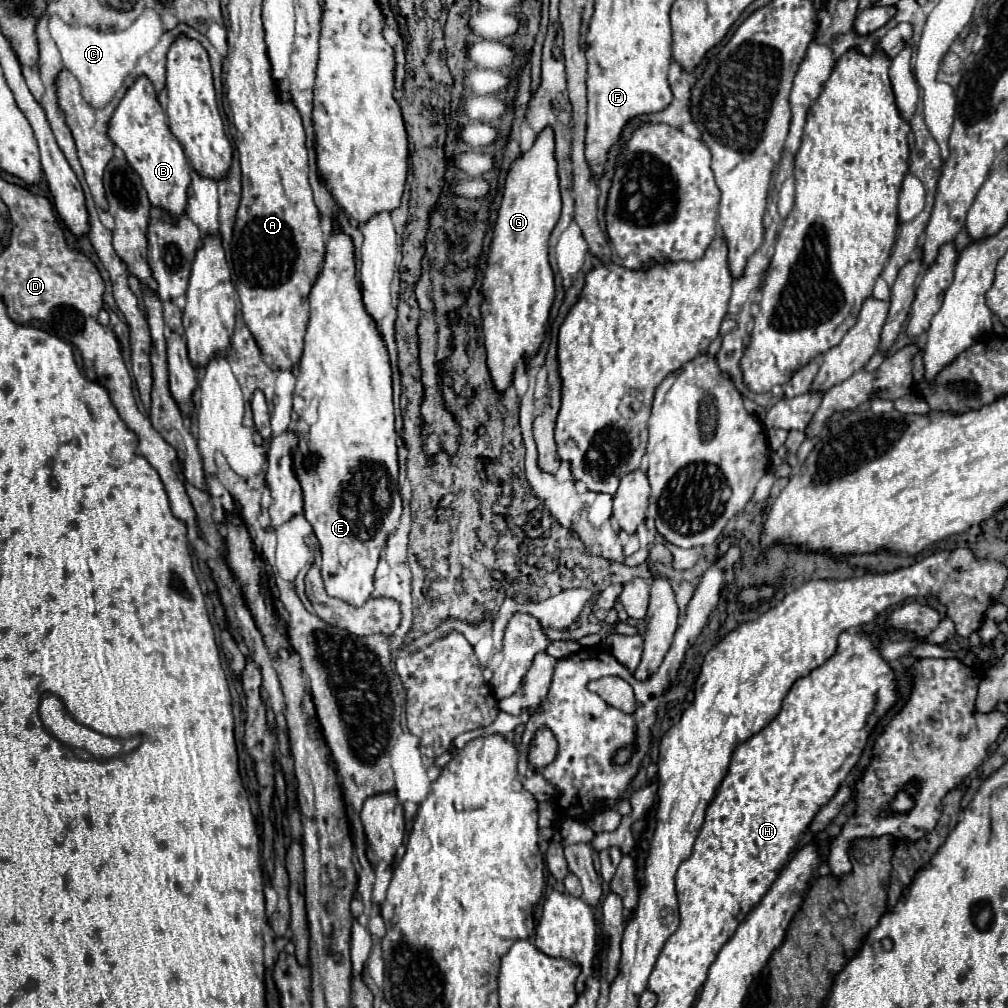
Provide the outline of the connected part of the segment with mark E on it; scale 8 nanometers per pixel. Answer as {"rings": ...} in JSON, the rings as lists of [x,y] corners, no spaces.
{"rings":[[[338,225],[332,229],[328,243],[326,243],[326,257],[322,263],[322,269],[318,273],[318,279],[310,291],[310,321],[308,321],[308,331],[304,337],[304,351],[298,363],[298,381],[296,381],[296,391],[294,391],[294,411],[292,411],[292,421],[288,429],[296,431],[300,437],[298,449],[294,449],[294,469],[298,475],[298,481],[302,483],[302,493],[304,493],[304,515],[310,521],[314,535],[322,547],[322,579],[324,587],[330,597],[338,597],[344,603],[352,607],[362,607],[368,599],[372,599],[374,591],[374,573],[376,565],[382,553],[382,547],[386,539],[398,529],[400,515],[402,515],[402,497],[398,491],[398,457],[396,457],[396,431],[394,431],[394,407],[392,407],[392,369],[390,369],[390,357],[388,349],[384,345],[382,335],[378,333],[376,321],[368,315],[362,293],[356,281],[356,261],[354,261],[354,243],[348,233],[344,233]]]}

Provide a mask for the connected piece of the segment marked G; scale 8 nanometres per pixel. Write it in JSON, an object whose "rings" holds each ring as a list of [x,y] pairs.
{"rings":[[[544,127],[534,145],[516,157],[504,183],[504,195],[494,225],[488,265],[482,281],[482,325],[488,367],[498,391],[504,391],[516,363],[536,355],[554,301],[554,273],[548,263],[548,239],[560,217],[560,181],[554,157],[554,131]]]}

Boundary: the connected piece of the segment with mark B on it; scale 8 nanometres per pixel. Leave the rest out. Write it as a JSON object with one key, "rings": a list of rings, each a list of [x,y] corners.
{"rings":[[[140,75],[120,99],[108,123],[108,137],[124,151],[128,163],[140,175],[150,203],[168,209],[172,217],[180,215],[186,209],[186,189],[190,185],[192,167],[184,155],[180,141],[172,135],[164,109],[158,103],[156,89],[146,75]]]}

